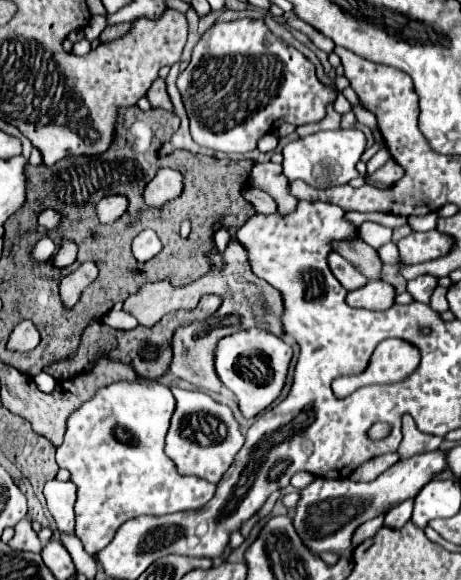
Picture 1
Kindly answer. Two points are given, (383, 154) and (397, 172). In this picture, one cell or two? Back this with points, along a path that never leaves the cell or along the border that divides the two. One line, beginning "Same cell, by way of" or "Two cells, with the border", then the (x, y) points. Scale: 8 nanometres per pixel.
Two cells, with the border (367, 176), (374, 174), (377, 170), (382, 168), (390, 159), (392, 159)

